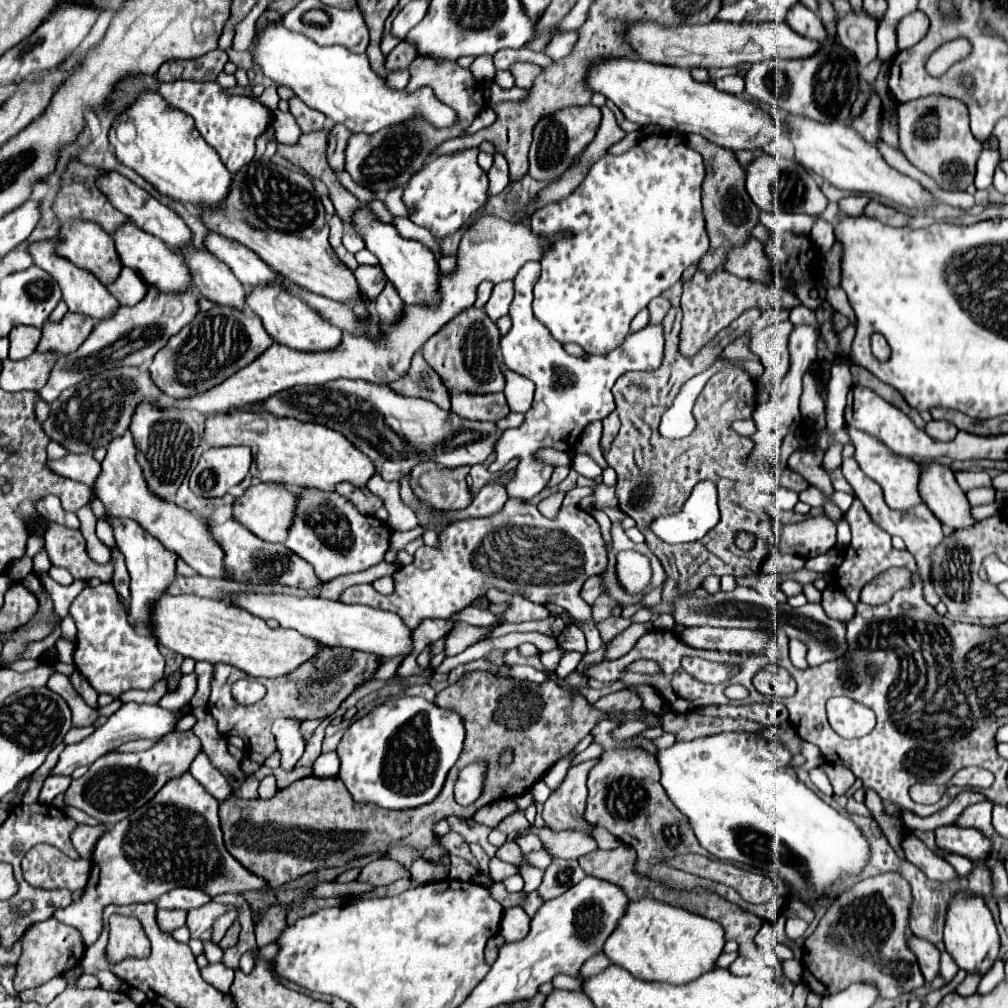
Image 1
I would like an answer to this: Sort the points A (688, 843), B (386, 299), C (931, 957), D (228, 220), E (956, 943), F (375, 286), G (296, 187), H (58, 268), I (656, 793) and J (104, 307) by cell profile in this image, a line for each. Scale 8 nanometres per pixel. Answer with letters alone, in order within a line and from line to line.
A I
B
C
D G
E
F
H J

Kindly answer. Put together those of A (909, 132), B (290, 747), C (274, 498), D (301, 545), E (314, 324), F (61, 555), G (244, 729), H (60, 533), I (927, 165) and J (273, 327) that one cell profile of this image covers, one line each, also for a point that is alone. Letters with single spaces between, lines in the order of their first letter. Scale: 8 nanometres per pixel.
A I
B
C
D
E J
F H
G

